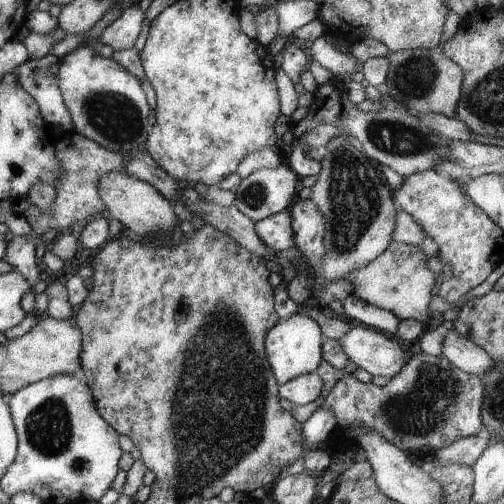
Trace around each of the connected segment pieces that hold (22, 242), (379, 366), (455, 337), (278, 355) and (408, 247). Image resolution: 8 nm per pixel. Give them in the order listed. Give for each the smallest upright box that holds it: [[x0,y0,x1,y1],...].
[[3,236,40,292],[340,326,405,378],[441,330,496,376],[265,313,322,386],[344,241,436,322]]

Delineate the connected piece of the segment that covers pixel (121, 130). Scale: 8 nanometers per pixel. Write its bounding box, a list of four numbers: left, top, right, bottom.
[57,45,153,153]

